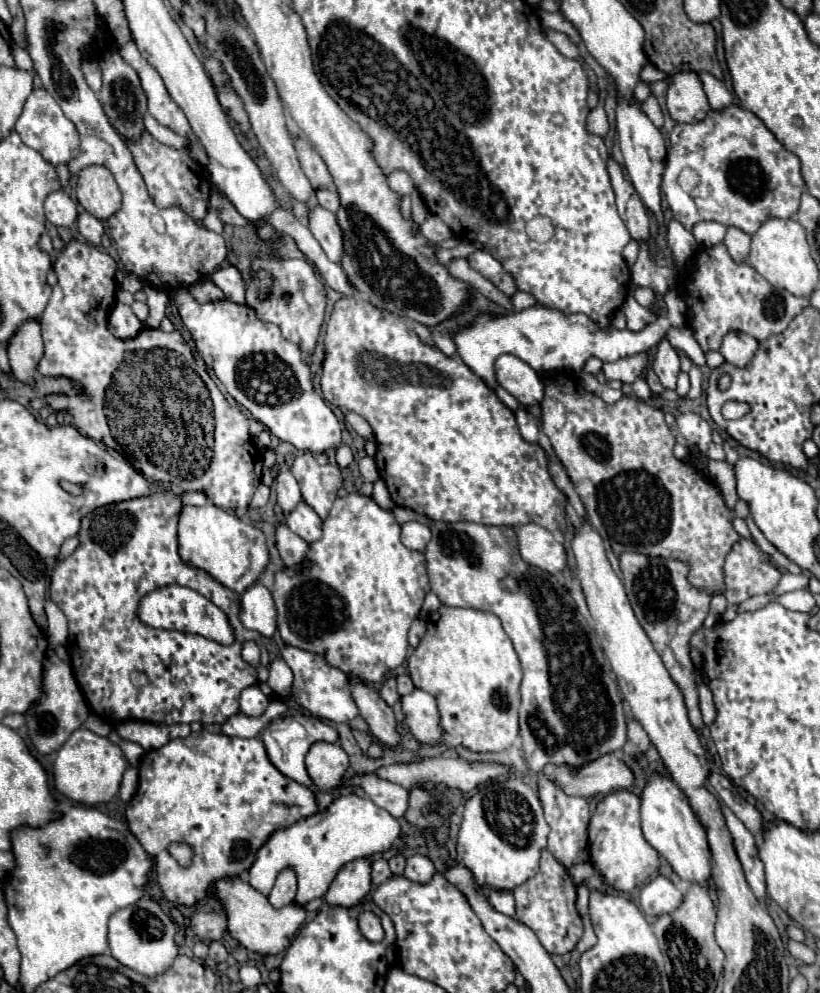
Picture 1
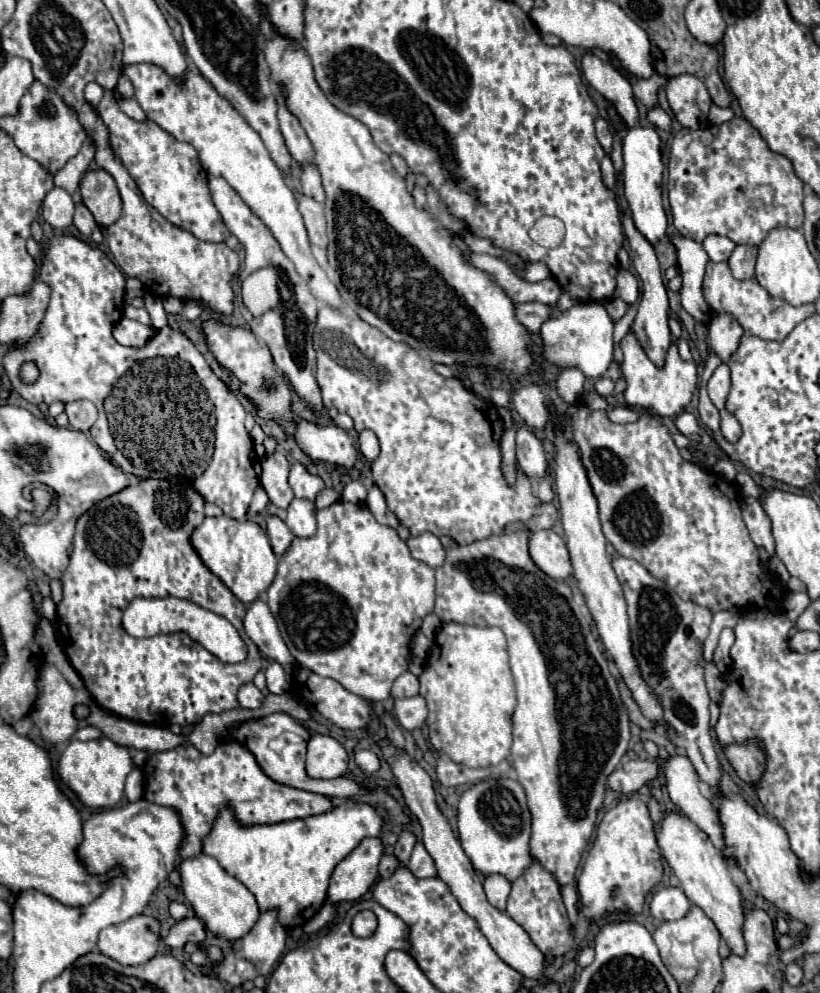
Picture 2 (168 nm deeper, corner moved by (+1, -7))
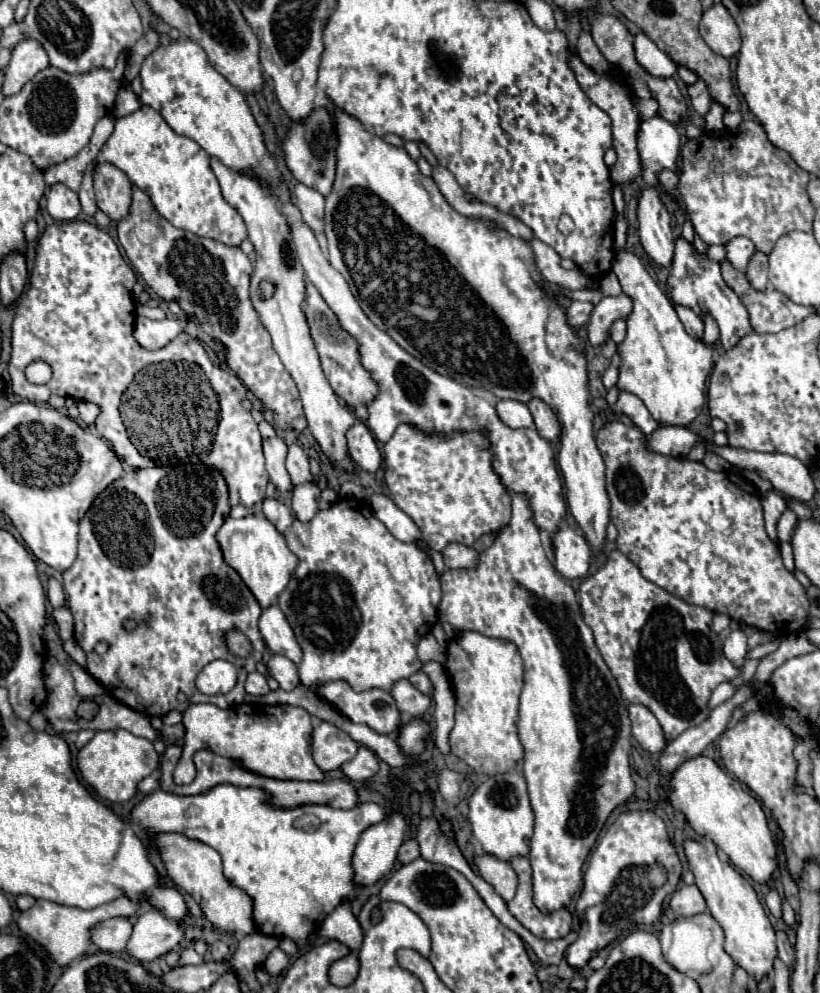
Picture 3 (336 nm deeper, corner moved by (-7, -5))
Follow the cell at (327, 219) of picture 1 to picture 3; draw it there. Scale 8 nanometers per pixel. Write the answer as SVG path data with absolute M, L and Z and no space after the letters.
M302 183L292 189L292 195L306 225L310 225L314 233L324 233L324 197Z

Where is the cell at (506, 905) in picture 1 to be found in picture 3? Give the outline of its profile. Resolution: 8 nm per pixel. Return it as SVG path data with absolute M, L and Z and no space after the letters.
M482 855L474 859L474 865L482 879L494 887L494 891L508 903L516 895L516 871L512 865L492 857L492 855Z

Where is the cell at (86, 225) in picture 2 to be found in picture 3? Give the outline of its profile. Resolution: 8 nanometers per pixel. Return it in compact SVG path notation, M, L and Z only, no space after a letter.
M94 165L88 167L88 171L84 173L84 179L82 179L82 189L80 189L80 203L82 203L82 211L88 215L88 217L94 217L94 213L98 211L96 207L96 201L94 201L94 191L92 191L92 169Z

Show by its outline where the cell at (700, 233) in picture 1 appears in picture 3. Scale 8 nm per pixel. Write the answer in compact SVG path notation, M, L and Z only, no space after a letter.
M734 237L730 239L726 245L726 259L738 269L738 271L746 271L746 265L748 265L748 259L752 257L752 253L756 251L754 243L746 237Z

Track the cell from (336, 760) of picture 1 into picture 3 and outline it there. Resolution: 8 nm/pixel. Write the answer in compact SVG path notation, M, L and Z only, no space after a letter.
M322 723L312 733L312 757L322 771L336 771L352 761L358 743L330 723Z

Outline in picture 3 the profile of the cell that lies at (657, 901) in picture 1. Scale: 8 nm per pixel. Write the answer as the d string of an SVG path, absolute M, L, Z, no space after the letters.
M682 885L670 897L670 909L678 917L692 917L706 911L706 903L696 885Z

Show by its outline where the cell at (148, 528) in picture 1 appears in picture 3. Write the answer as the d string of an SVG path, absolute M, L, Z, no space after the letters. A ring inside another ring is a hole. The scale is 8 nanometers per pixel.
M186 465L186 471L180 471L176 467L152 467L152 469L140 469L140 471L134 471L134 473L126 473L122 475L116 483L112 483L106 491L102 491L92 507L88 509L88 513L82 517L80 521L80 543L78 543L78 559L74 561L74 565L70 569L66 569L66 573L62 573L64 577L64 591L66 595L70 595L68 599L68 605L70 605L70 611L74 615L74 639L76 643L84 649L86 653L86 671L108 691L112 693L116 699L120 697L122 703L126 703L128 707L132 709L138 709L150 717L164 717L166 713L170 713L172 709L184 713L184 709L188 709L190 705L190 699L194 699L196 703L212 703L220 709L232 709L236 705L242 703L246 691L244 691L244 681L246 681L246 675L248 673L254 673L256 671L256 665L258 661L262 661L262 655L264 655L264 639L260 637L258 633L258 627L256 627L256 619L260 617L262 609L256 601L256 597L250 593L250 589L244 585L244 581L240 579L240 575L230 569L224 559L222 559L222 553L220 553L220 547L216 543L216 531L220 529L222 521L226 519L226 513L228 513L230 505L228 505L228 487L226 487L226 481L222 479L222 475L206 465ZM126 619L134 619L138 621L138 627L134 631L126 631L124 629L124 621ZM232 627L238 627L254 645L254 653L246 659L240 659L240 657L234 657L228 653L226 649L226 643L220 641L220 631L226 631L226 629L232 629ZM98 641L108 641L110 647L104 655L96 655L94 653L94 647ZM214 659L224 659L224 661L230 661L236 665L238 669L238 683L236 687L226 693L226 695L202 695L198 689L196 689L196 677L198 673L202 671L204 665L208 665L210 661Z

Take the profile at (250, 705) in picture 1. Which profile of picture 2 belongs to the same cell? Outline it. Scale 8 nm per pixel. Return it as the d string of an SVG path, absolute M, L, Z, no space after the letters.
M246 683L238 689L238 703L244 709L258 709L262 705L262 699L264 695L256 689L254 683Z

